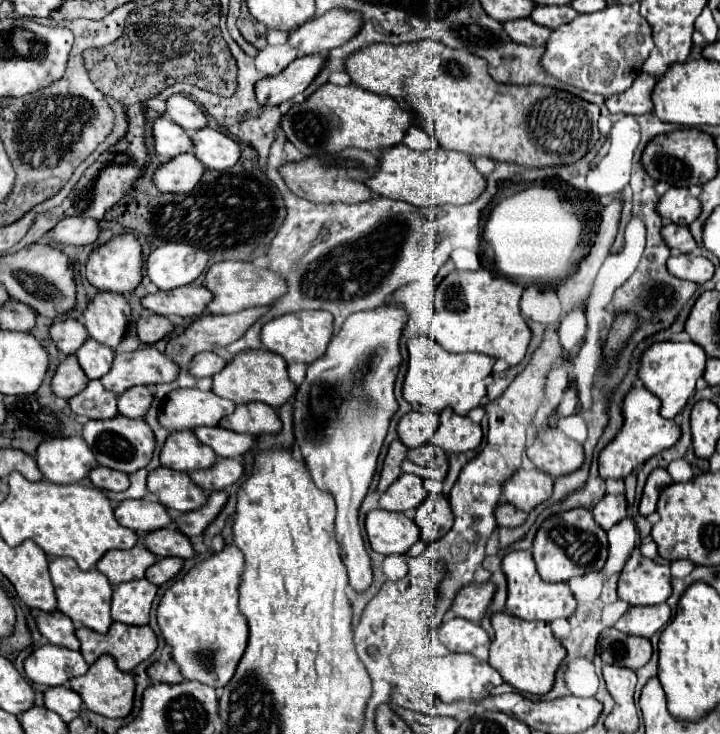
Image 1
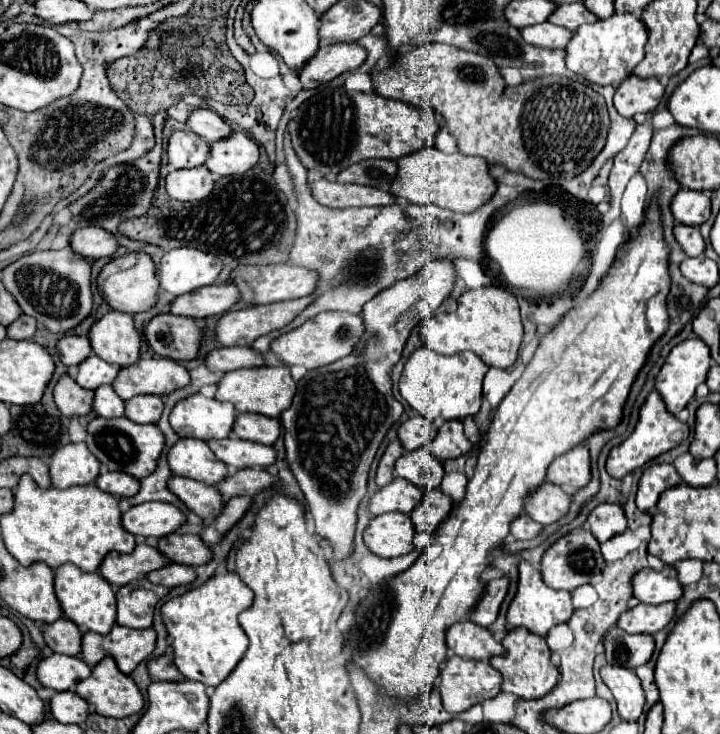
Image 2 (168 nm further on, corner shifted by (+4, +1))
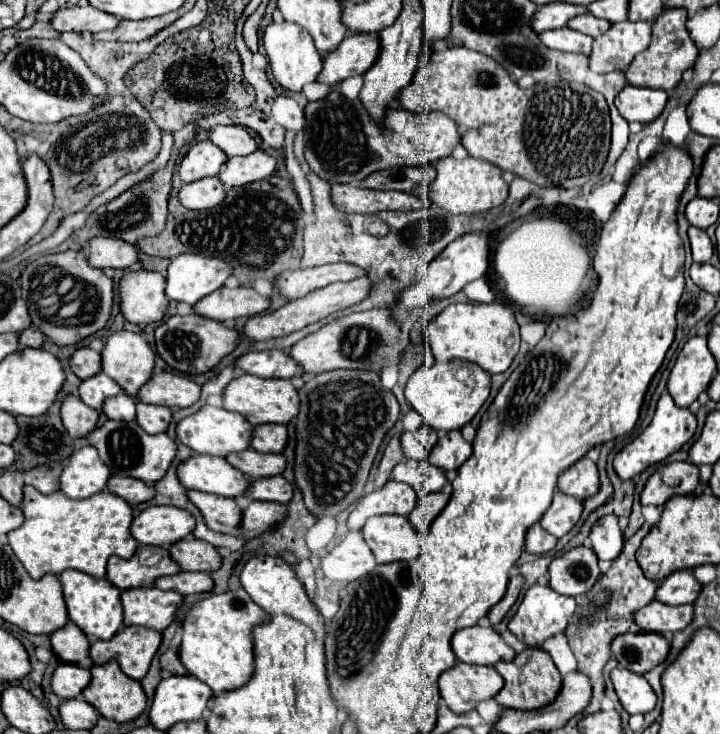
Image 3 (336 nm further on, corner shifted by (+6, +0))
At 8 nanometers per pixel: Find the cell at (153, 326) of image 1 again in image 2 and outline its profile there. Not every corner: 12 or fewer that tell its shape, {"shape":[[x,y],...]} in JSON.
{"shape":[[158,314],[144,336],[158,356],[194,360],[204,332],[194,318]]}

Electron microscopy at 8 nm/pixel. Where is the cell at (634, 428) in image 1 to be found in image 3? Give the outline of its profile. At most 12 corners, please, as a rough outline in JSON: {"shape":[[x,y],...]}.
{"shape":[[662,393],[652,423],[614,457],[620,479],[676,453],[696,431]]}

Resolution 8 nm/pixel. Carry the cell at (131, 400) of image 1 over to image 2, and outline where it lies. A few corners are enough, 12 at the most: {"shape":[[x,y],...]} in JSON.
{"shape":[[136,396],[126,402],[126,416],[136,424],[156,424],[160,396]]}

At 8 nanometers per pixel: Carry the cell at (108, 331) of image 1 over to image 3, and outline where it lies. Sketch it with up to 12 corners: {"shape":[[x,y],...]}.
{"shape":[[116,331],[102,371],[134,395],[152,375],[140,333]]}

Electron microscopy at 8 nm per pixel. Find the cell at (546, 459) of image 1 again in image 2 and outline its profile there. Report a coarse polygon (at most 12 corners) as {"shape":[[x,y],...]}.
{"shape":[[572,448],[548,468],[548,480],[570,494],[588,486],[590,454]]}

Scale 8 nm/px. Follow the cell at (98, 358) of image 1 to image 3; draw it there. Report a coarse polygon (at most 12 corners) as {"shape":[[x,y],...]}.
{"shape":[[106,373],[80,383],[80,399],[100,411],[122,387]]}

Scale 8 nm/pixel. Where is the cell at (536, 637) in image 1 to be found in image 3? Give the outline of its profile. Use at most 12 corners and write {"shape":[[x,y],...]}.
{"shape":[[526,647],[494,665],[510,709],[538,709],[560,691],[562,677],[544,649]]}

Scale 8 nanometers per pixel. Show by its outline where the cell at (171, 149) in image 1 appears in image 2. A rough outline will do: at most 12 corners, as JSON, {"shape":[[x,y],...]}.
{"shape":[[190,130],[172,134],[172,170],[204,166],[210,144]]}

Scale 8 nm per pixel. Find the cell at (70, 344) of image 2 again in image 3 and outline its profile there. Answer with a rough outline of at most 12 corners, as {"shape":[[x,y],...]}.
{"shape":[[90,347],[76,349],[70,369],[80,379],[102,369],[100,353]]}

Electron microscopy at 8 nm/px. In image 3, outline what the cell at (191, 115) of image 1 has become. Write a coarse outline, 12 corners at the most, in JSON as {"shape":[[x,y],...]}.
{"shape":[[216,125],[208,139],[228,157],[256,151],[240,125]]}

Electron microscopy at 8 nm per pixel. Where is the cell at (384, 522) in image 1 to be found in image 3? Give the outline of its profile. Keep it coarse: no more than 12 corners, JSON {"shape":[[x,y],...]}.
{"shape":[[378,515],[364,541],[378,563],[418,557],[420,541],[406,517]]}

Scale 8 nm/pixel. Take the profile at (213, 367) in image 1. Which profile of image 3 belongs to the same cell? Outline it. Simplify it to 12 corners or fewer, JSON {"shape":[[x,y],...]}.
{"shape":[[280,349],[244,353],[234,367],[256,377],[304,373]]}

